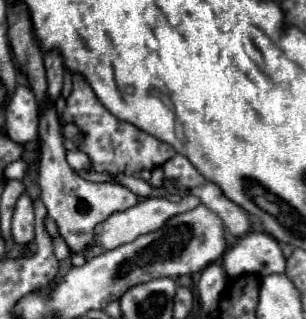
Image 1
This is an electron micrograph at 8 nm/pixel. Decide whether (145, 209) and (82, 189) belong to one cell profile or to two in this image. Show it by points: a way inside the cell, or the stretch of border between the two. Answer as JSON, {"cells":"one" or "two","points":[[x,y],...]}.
{"cells":"two","points":[[92,244],[94,228],[100,222],[103,222],[114,212],[127,210],[135,206],[140,198]]}

